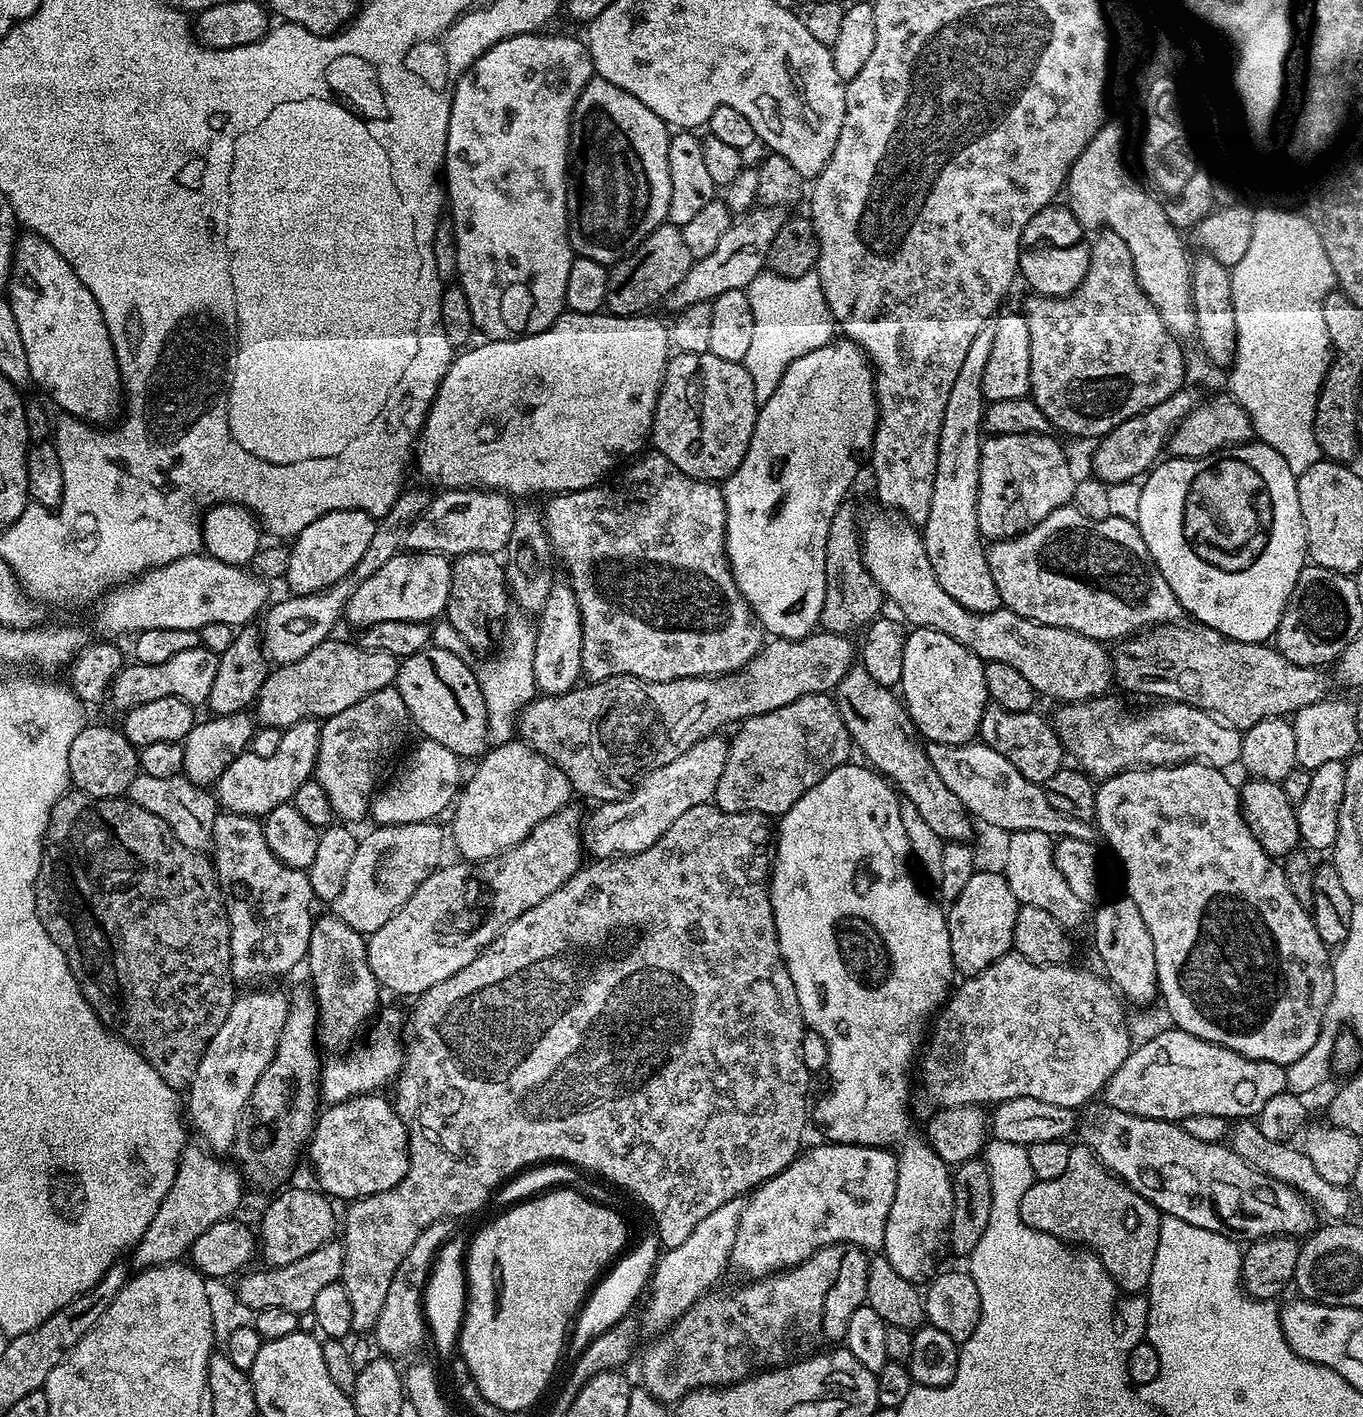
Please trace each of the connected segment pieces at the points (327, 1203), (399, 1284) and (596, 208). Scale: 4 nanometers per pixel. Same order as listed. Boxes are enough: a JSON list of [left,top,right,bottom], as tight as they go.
[[258,1187,338,1268],[374,1220,450,1358],[568,78,670,266]]

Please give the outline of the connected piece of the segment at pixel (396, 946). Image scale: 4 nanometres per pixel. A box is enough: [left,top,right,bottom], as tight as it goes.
[367,806,586,998]

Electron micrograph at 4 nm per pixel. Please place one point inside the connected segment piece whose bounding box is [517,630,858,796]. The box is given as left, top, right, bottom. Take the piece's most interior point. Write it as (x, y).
(621, 728)

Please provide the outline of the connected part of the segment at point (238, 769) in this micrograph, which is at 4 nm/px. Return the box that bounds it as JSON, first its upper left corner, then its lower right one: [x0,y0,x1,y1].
[214,718,321,818]

